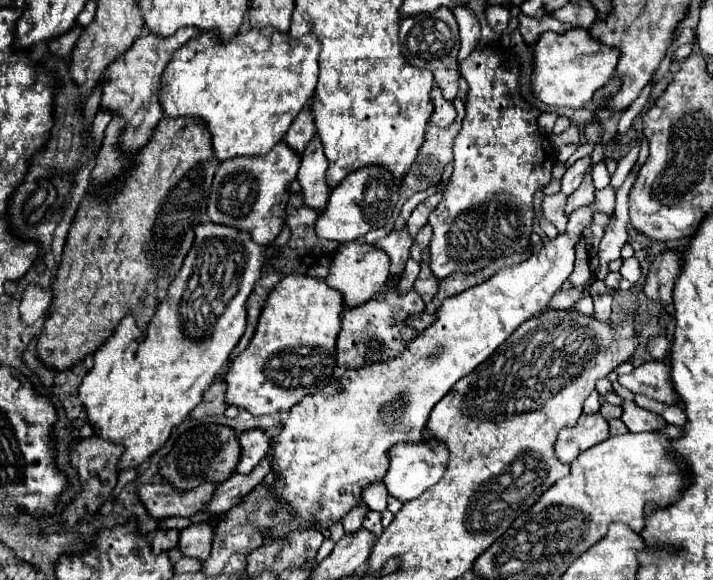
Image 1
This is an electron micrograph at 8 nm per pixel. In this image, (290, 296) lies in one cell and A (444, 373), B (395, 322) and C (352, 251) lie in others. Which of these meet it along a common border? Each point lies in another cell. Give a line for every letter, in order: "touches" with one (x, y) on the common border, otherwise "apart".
A: touches (309, 396)
B: touches (336, 342)
C: touches (336, 289)

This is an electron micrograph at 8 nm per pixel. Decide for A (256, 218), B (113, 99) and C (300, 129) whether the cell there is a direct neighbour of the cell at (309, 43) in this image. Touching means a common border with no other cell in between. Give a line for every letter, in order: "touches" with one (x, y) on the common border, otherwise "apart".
A: touches (252, 155)
B: touches (164, 72)
C: touches (296, 116)

